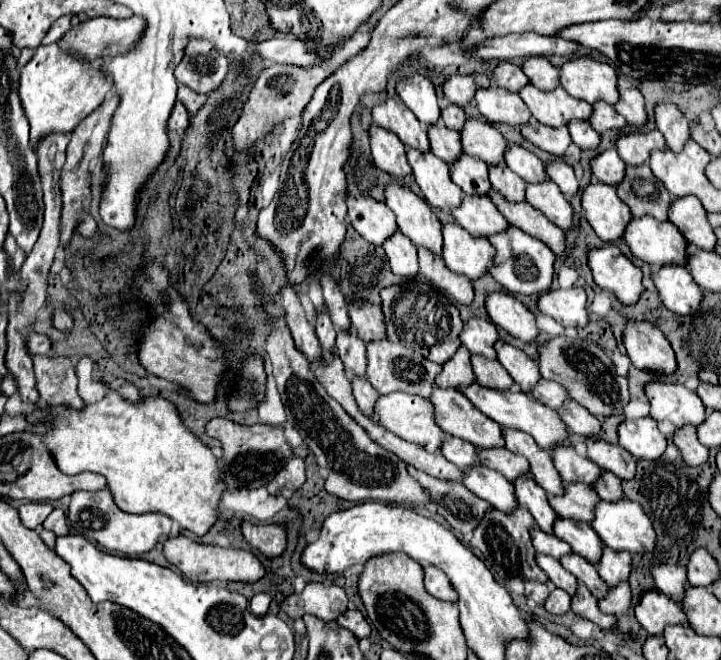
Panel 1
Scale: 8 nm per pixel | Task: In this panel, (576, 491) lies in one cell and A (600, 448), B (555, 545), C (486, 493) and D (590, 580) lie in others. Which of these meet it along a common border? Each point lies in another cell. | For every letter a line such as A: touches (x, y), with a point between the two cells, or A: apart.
A: apart
B: apart
C: apart
D: apart

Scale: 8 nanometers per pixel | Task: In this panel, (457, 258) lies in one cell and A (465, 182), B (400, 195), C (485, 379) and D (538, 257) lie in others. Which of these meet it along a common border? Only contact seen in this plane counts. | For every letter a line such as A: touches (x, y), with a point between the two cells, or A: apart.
A: apart
B: touches (442, 242)
C: apart
D: touches (494, 256)

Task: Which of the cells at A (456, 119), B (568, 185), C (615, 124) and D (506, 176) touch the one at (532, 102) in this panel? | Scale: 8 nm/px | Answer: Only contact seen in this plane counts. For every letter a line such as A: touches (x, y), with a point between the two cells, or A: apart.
A: apart
B: apart
C: touches (592, 112)
D: apart

